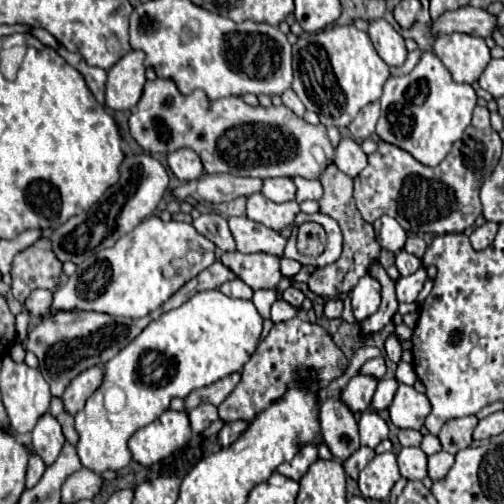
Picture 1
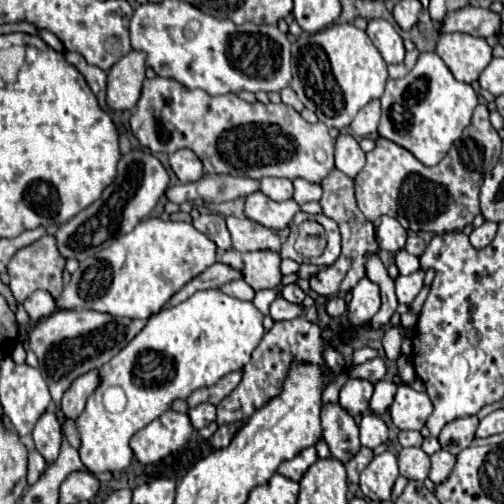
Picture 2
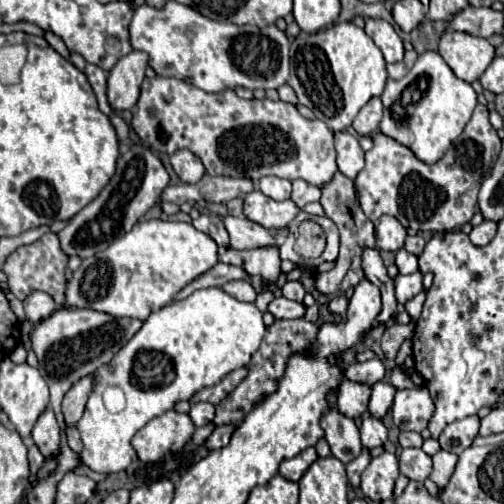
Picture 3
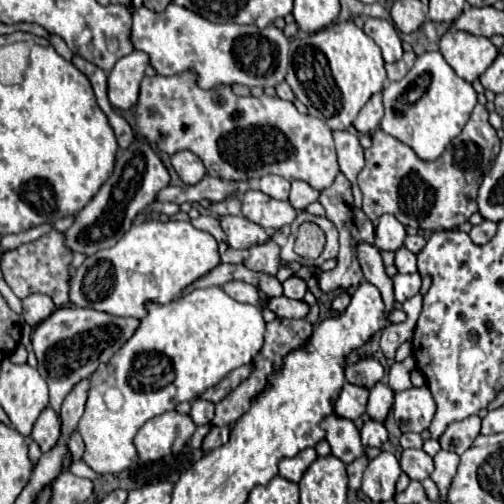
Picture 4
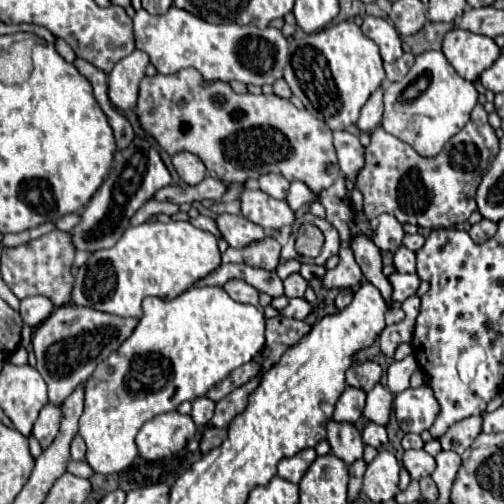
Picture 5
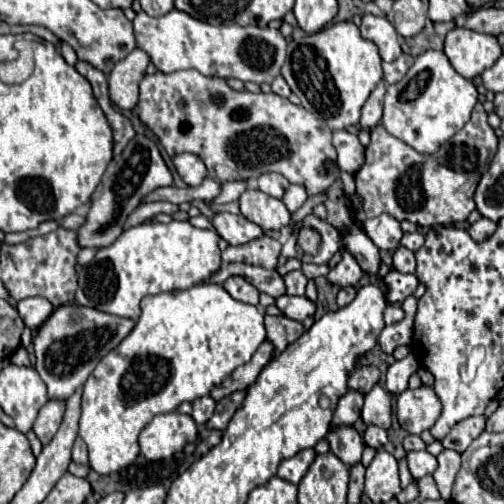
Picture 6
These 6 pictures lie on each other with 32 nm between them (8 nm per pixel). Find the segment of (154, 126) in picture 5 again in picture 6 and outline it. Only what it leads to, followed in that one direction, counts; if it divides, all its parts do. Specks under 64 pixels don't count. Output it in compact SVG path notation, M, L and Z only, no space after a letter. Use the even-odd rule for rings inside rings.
M182 70L182 72L156 72L146 76L140 82L140 102L138 102L140 120L156 134L160 144L170 156L192 152L200 156L208 168L210 178L216 182L224 180L248 180L258 178L264 172L278 172L288 182L300 184L306 188L310 196L316 192L328 190L340 174L336 164L336 150L332 146L330 128L312 116L306 108L292 104L288 98L282 98L274 92L248 92L248 90L232 90L226 80L202 76L196 70Z

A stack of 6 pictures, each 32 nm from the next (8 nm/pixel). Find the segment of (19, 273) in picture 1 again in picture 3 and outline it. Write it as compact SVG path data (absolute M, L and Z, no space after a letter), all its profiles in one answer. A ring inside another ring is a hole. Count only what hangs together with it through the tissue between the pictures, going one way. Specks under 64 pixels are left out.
M48 232L44 234L40 240L28 244L28 246L20 246L16 252L12 252L8 256L8 260L4 262L4 274L8 278L8 286L12 290L12 294L18 300L24 300L28 294L40 290L46 292L54 298L54 302L58 306L64 306L64 292L66 292L66 266L68 266L68 256L64 256L64 252L60 252L60 240L56 232Z

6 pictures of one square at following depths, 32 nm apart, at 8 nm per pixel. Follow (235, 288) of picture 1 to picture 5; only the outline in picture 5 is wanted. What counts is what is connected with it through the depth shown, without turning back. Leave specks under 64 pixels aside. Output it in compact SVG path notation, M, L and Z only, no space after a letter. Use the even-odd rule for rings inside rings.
M228 280L224 284L224 290L238 302L246 302L252 306L258 306L258 290L252 288L248 282L244 280Z

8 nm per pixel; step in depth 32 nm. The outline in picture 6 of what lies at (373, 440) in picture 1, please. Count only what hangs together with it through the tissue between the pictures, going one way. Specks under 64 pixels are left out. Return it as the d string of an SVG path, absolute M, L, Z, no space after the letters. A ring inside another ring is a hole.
M368 426L366 432L364 432L364 444L378 450L382 448L384 444L388 442L388 436L386 436L386 430L380 428L380 426Z

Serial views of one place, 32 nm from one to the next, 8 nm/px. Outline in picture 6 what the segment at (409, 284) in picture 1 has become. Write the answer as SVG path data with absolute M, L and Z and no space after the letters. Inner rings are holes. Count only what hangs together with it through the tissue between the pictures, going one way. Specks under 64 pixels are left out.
M390 270L384 276L384 298L394 302L404 302L404 298L412 296L418 286L418 278L414 274L402 274L398 270Z

